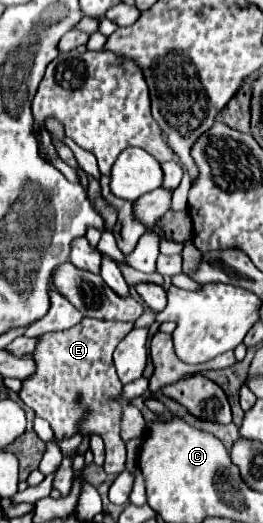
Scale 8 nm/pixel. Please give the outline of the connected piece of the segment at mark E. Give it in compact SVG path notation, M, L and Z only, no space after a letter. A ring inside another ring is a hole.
M82 318L80 324L66 332L54 332L40 336L36 350L32 352L38 372L34 378L24 380L20 398L36 412L36 416L50 422L54 438L70 438L74 432L94 432L106 444L106 474L120 474L126 468L126 448L120 438L120 412L124 400L120 400L122 384L116 376L112 352L118 342L132 330L134 324L110 322L96 318ZM90 410L90 422L80 424L80 416Z

